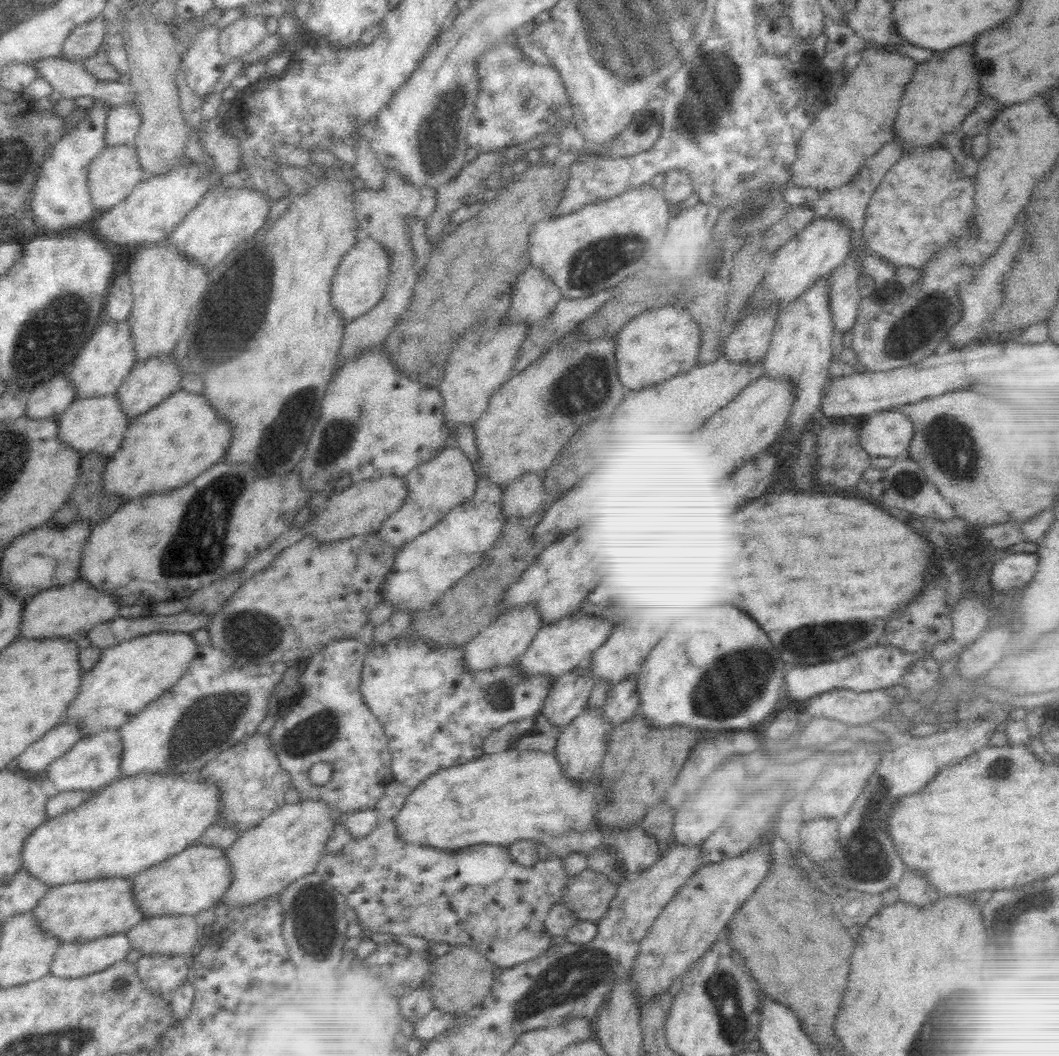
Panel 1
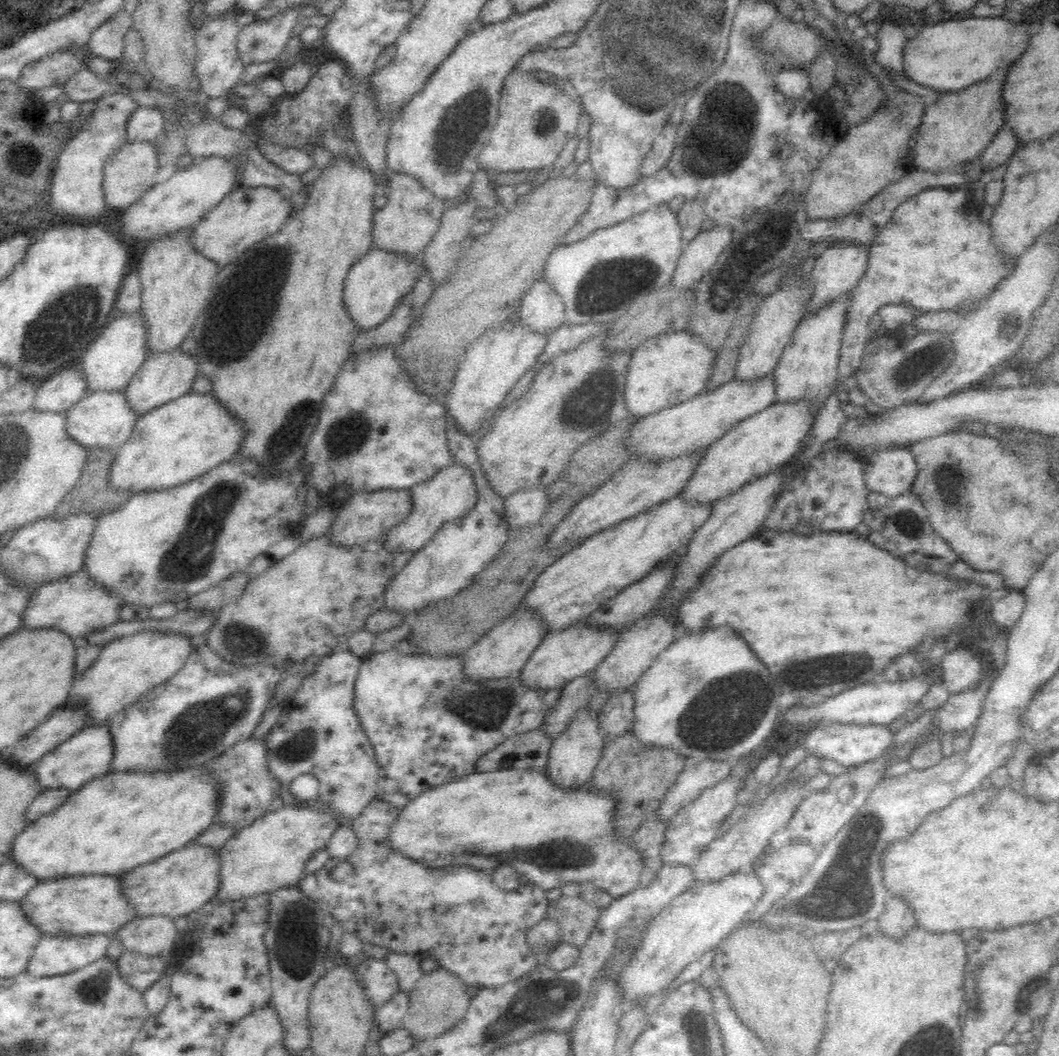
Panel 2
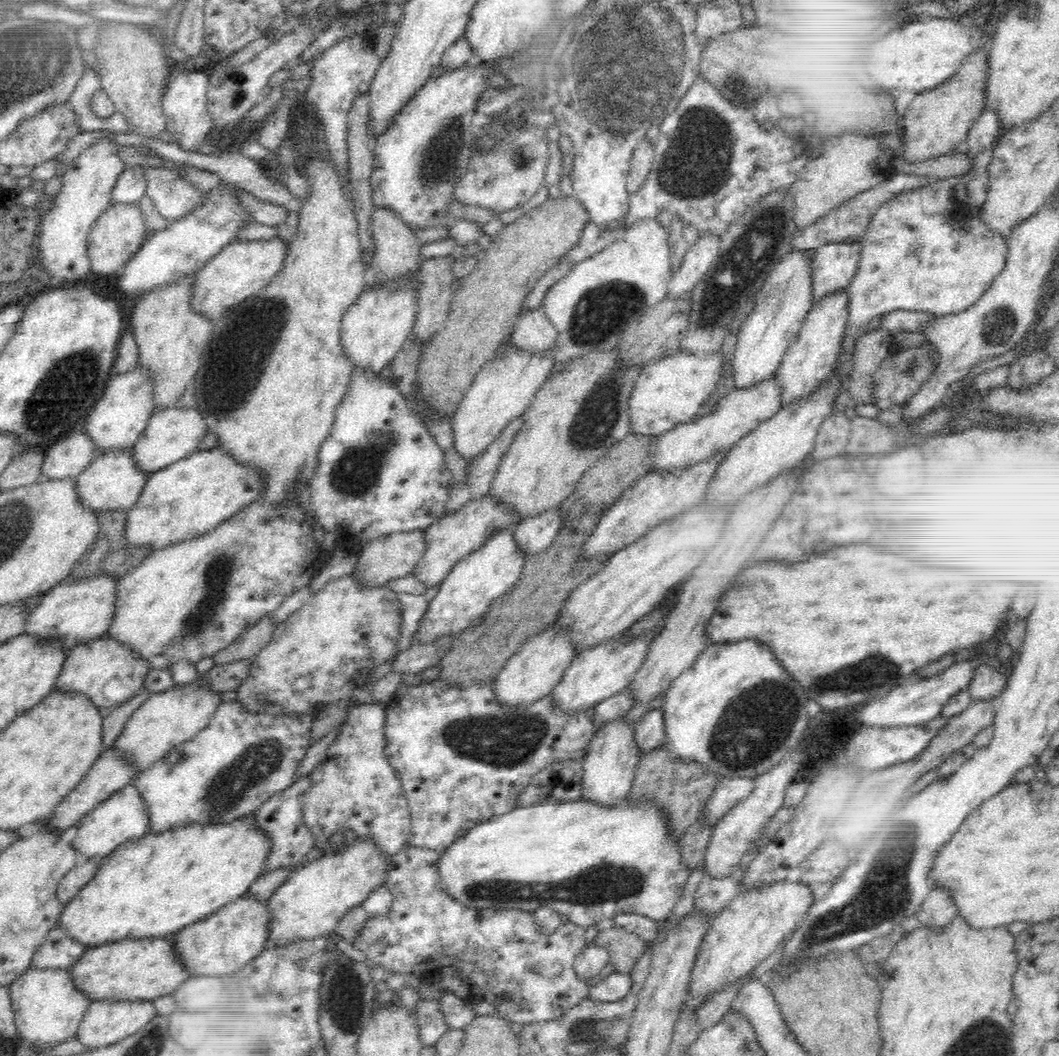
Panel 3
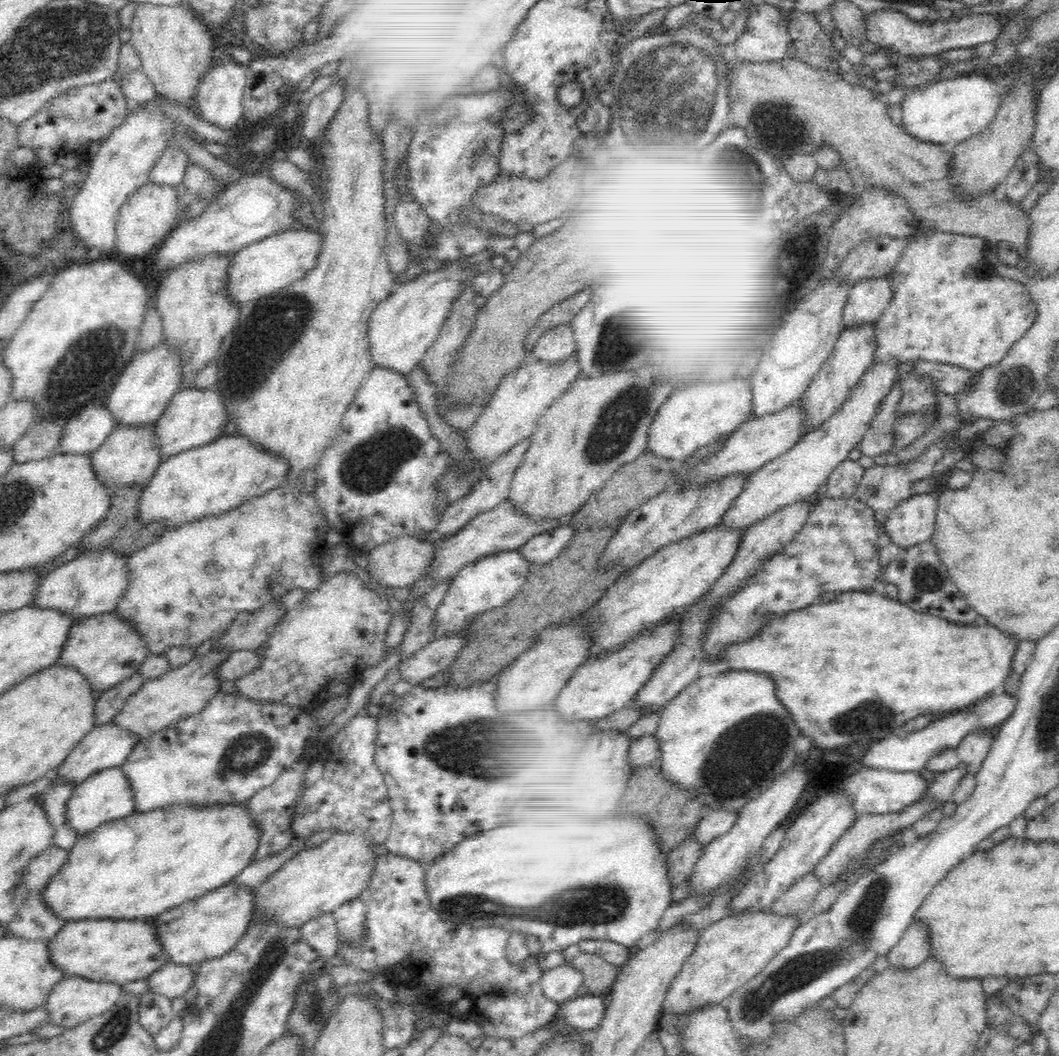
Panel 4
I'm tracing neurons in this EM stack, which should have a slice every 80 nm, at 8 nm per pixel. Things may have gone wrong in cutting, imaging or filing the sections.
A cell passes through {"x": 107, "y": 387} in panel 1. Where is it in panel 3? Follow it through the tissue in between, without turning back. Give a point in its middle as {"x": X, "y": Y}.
{"x": 120, "y": 417}

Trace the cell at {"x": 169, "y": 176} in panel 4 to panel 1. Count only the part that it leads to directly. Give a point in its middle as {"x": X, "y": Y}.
{"x": 124, "y": 123}

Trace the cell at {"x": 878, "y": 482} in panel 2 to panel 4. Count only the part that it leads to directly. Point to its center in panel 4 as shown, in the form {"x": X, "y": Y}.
{"x": 913, "y": 522}

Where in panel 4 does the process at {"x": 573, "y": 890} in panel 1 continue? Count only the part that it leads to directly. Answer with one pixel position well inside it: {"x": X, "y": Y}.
{"x": 600, "y": 975}

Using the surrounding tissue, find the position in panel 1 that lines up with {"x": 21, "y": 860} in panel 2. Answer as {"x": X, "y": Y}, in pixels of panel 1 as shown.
{"x": 41, "y": 860}

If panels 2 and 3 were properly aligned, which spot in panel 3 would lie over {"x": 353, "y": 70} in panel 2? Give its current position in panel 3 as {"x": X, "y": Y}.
{"x": 326, "y": 122}

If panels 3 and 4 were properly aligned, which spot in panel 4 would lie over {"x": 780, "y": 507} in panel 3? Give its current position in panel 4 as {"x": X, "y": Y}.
{"x": 783, "y": 548}

